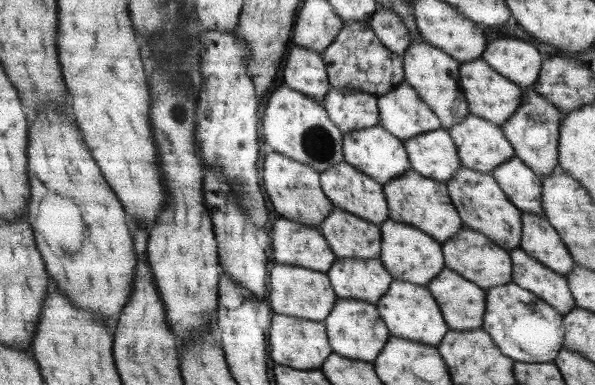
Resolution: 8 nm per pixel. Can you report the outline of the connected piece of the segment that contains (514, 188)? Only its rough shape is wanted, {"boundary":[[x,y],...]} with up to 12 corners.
{"boundary":[[513,156],[491,173],[522,213],[543,216],[541,177]]}

